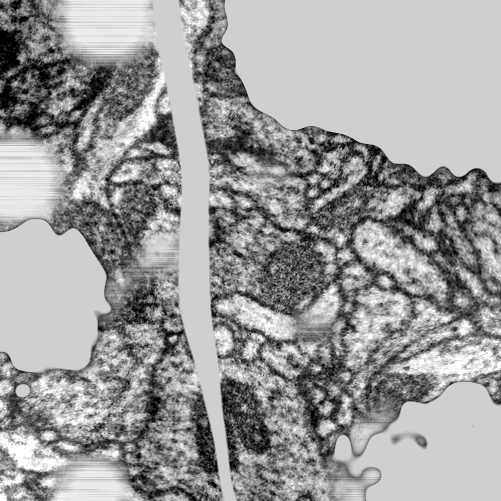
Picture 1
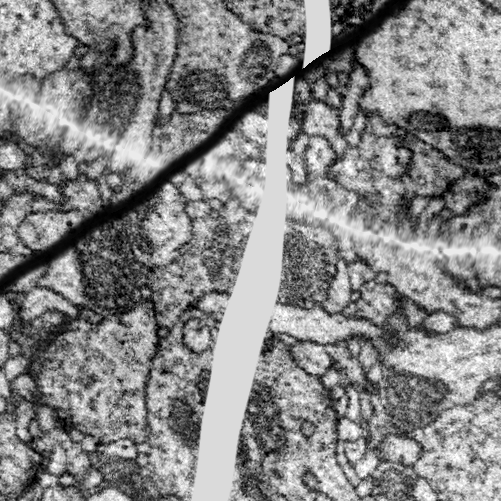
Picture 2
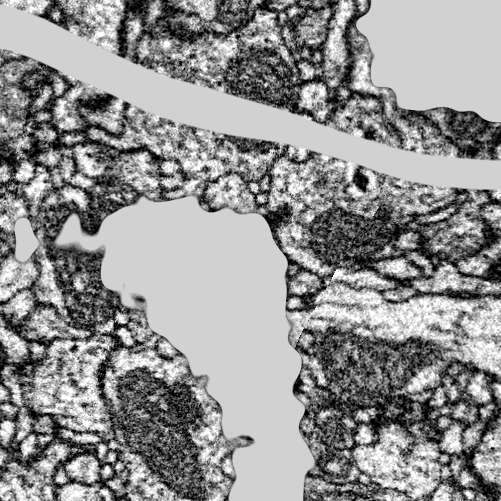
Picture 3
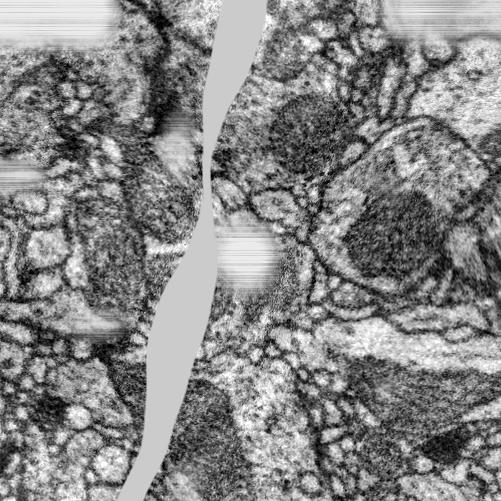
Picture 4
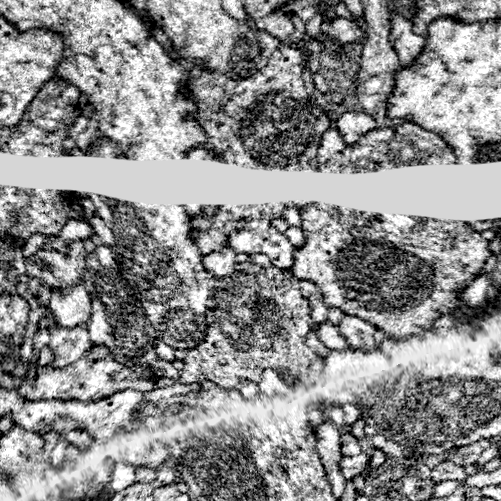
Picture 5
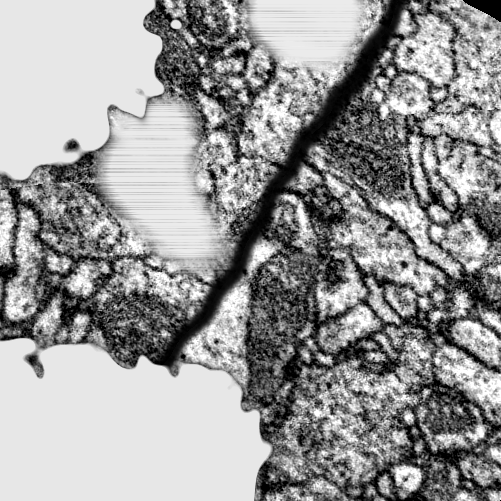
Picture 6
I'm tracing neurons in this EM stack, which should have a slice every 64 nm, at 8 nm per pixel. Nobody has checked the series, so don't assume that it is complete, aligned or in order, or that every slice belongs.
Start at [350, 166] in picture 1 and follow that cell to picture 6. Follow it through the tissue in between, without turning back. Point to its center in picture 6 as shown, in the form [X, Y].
[83, 281]

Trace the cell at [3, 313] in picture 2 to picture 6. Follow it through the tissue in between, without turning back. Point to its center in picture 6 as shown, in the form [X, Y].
[381, 246]

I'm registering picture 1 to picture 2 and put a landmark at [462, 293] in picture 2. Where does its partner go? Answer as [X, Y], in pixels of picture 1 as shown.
[486, 300]

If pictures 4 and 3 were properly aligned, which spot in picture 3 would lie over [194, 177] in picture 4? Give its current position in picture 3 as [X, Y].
[158, 187]

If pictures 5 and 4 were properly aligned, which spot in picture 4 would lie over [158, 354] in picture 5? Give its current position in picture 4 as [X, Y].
[140, 310]

